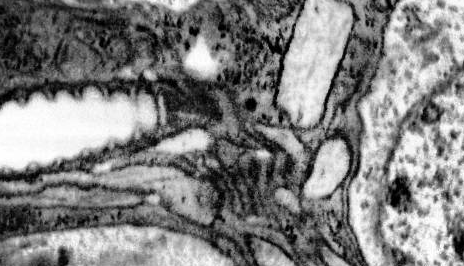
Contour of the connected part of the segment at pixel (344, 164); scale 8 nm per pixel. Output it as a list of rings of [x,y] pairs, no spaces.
[[[334,136],[320,144],[318,158],[314,158],[314,172],[300,186],[302,200],[314,204],[328,198],[346,178],[350,170],[350,148],[346,138]]]

